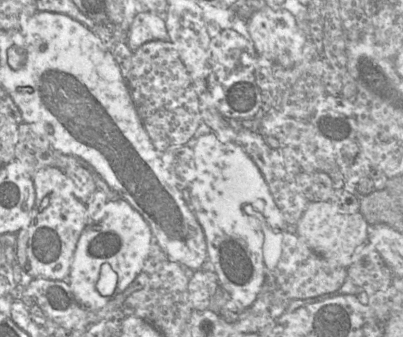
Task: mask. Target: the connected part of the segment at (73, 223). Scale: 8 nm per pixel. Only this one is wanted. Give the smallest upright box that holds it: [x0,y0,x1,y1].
[16,165,123,280]

